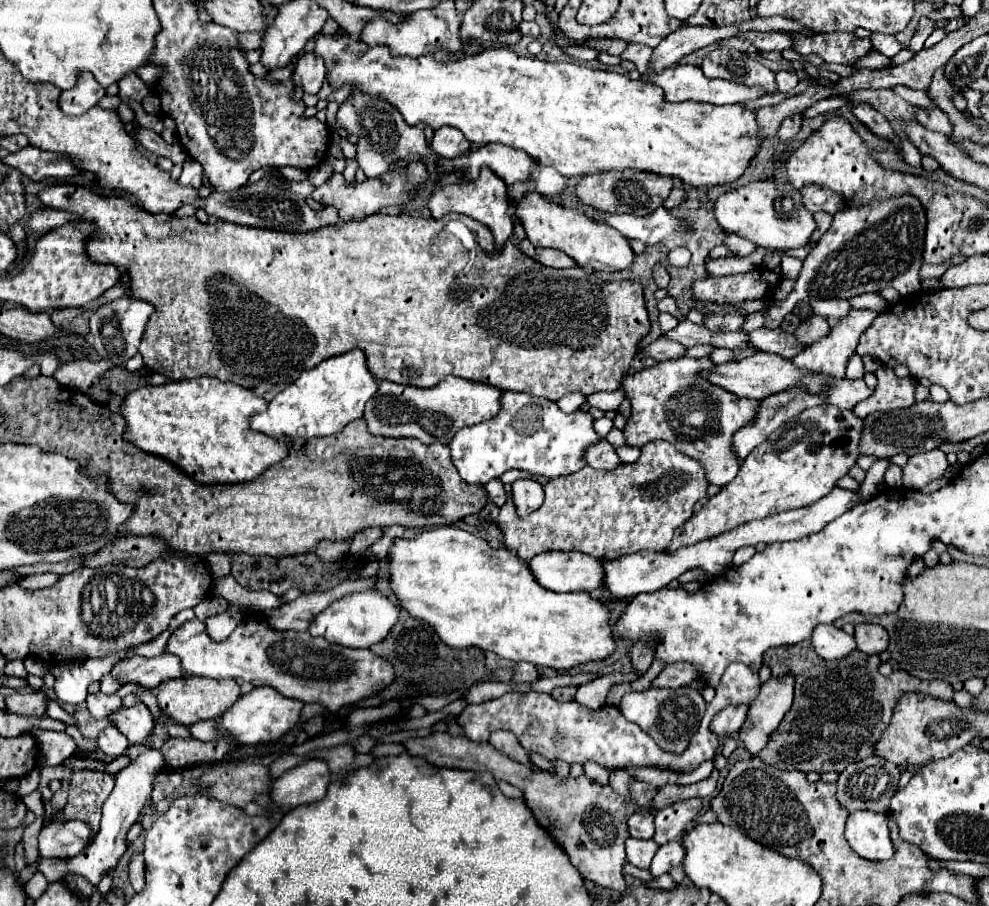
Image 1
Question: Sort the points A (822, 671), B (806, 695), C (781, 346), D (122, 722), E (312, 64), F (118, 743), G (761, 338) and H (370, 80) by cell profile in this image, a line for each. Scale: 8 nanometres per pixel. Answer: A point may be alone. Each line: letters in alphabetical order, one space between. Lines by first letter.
A B
C G
D
E
F
H

